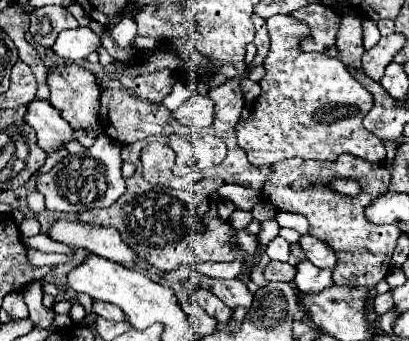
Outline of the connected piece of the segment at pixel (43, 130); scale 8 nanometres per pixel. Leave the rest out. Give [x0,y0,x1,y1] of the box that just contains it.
[26,100,74,154]

